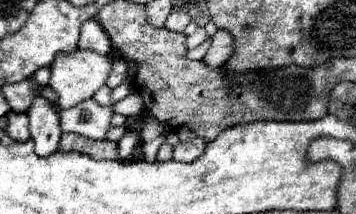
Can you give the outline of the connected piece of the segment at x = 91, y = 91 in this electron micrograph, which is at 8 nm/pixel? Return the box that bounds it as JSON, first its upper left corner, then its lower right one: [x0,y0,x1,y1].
[52,50,112,108]

